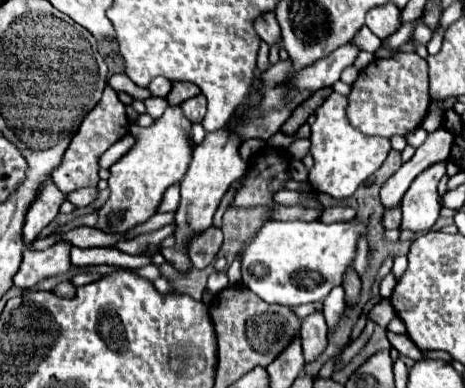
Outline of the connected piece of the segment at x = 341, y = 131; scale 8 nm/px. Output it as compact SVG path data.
M330 94L330 98L316 110L316 122L312 124L310 142L314 168L309 171L308 180L314 190L326 192L334 198L352 196L356 188L382 166L384 158L390 152L388 138L366 136L350 126L350 122L346 120L346 96L340 94Z

